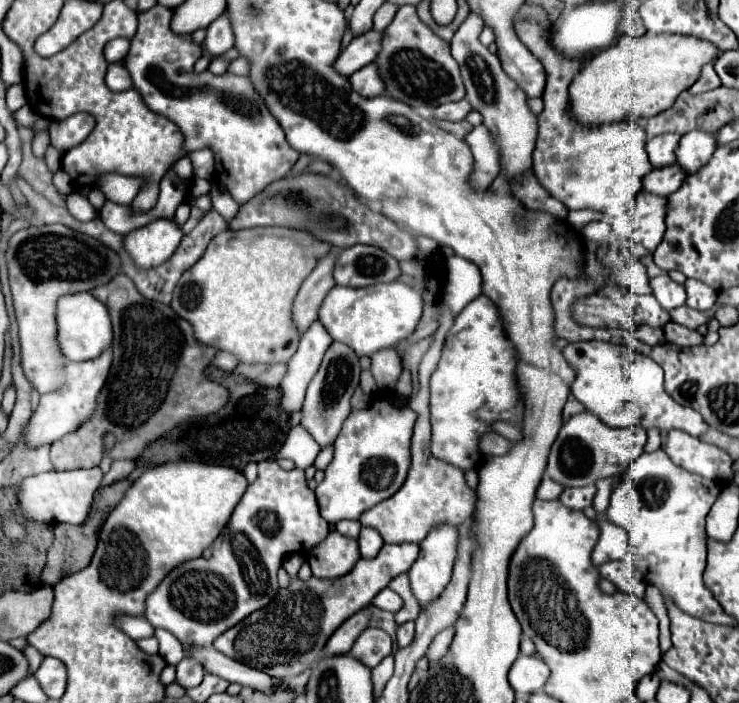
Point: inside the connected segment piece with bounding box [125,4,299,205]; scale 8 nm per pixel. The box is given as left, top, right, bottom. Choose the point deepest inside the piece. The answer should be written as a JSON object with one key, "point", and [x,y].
{"point":[224,112]}

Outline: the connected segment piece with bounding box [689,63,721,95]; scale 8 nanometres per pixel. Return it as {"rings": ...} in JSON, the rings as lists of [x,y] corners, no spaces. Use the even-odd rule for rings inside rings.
{"rings":[[[709,63],[709,65],[703,67],[701,77],[689,87],[689,93],[697,95],[697,93],[703,93],[703,91],[711,91],[711,89],[715,89],[717,85],[721,85],[721,81],[717,79],[717,73],[713,71],[713,63]]]}

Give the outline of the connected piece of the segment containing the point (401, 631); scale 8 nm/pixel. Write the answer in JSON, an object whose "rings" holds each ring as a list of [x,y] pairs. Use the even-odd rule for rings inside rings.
{"rings":[[[407,621],[407,623],[399,625],[397,627],[397,645],[407,647],[413,641],[413,635],[415,635],[415,623],[413,621]]]}

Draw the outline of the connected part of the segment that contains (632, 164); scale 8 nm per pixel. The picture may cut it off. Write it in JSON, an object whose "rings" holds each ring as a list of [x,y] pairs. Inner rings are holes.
{"rings":[[[521,19],[515,23],[515,33],[521,39],[521,43],[545,65],[547,71],[547,87],[543,93],[545,109],[539,115],[539,129],[537,129],[537,143],[533,151],[533,171],[537,179],[545,185],[551,195],[555,195],[569,211],[573,209],[593,209],[601,211],[605,215],[619,215],[625,213],[633,207],[635,195],[643,187],[643,177],[649,175],[653,165],[649,163],[649,155],[645,151],[647,135],[645,129],[641,129],[635,121],[619,121],[619,123],[609,123],[609,125],[597,125],[597,127],[583,127],[577,121],[571,119],[569,115],[569,83],[573,77],[581,71],[583,59],[569,59],[555,51],[549,43],[549,33],[545,27],[541,27],[537,21]]]}

